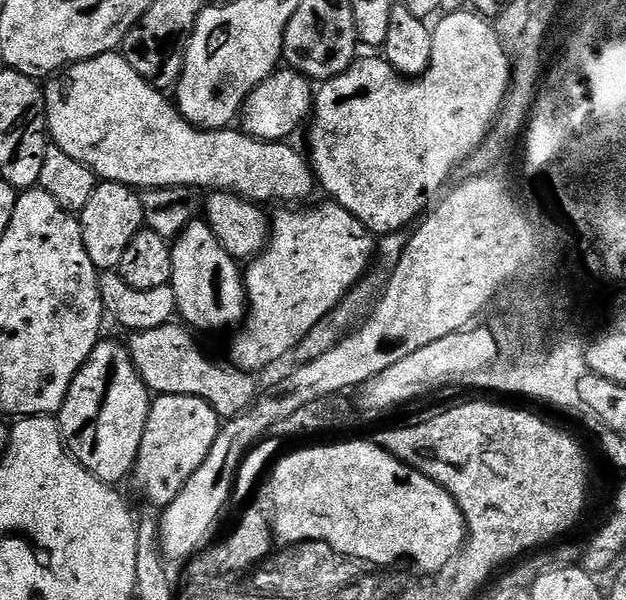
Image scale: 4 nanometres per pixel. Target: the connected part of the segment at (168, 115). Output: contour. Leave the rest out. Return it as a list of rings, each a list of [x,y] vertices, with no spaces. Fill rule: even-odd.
[[[123,53],[100,54],[84,62],[74,62],[49,77],[43,88],[51,141],[66,152],[66,156],[74,156],[78,164],[86,164],[86,168],[96,173],[97,179],[117,182],[140,192],[167,186],[190,186],[204,189],[204,192],[238,194],[257,204],[300,204],[303,198],[317,193],[318,183],[312,173],[311,161],[301,151],[300,155],[294,147],[288,146],[292,144],[287,141],[262,142],[240,128],[199,130],[191,126],[176,109],[173,99],[138,76]]]

